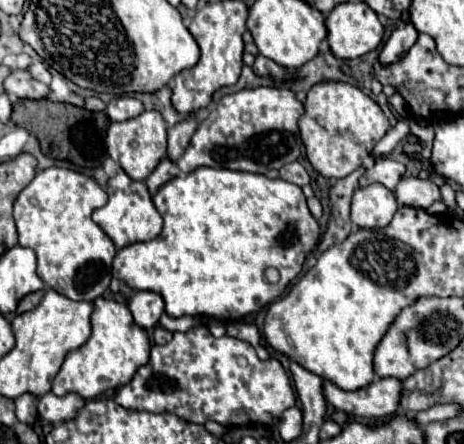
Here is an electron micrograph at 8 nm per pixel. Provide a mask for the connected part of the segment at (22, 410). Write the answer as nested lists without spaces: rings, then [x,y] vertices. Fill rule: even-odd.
[[[22,395],[16,399],[16,417],[26,423],[26,425],[34,425],[38,419],[38,411],[36,411],[36,403],[38,399],[34,395]]]

